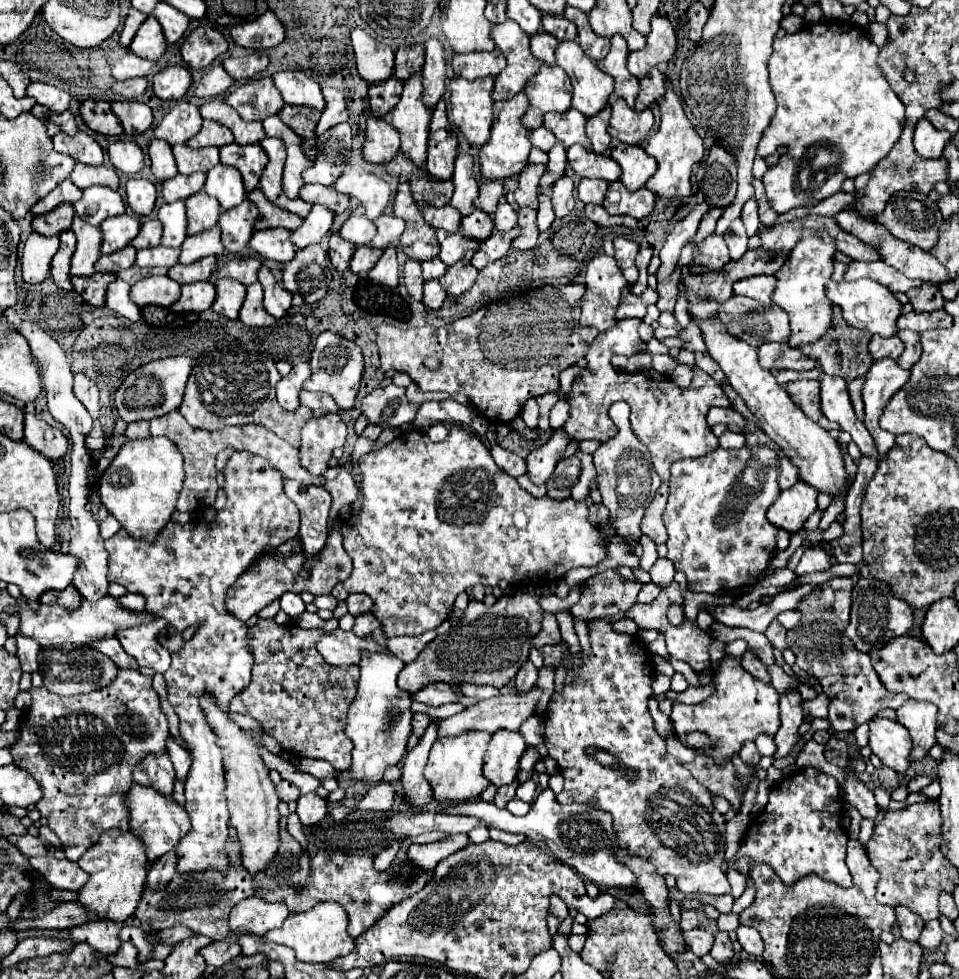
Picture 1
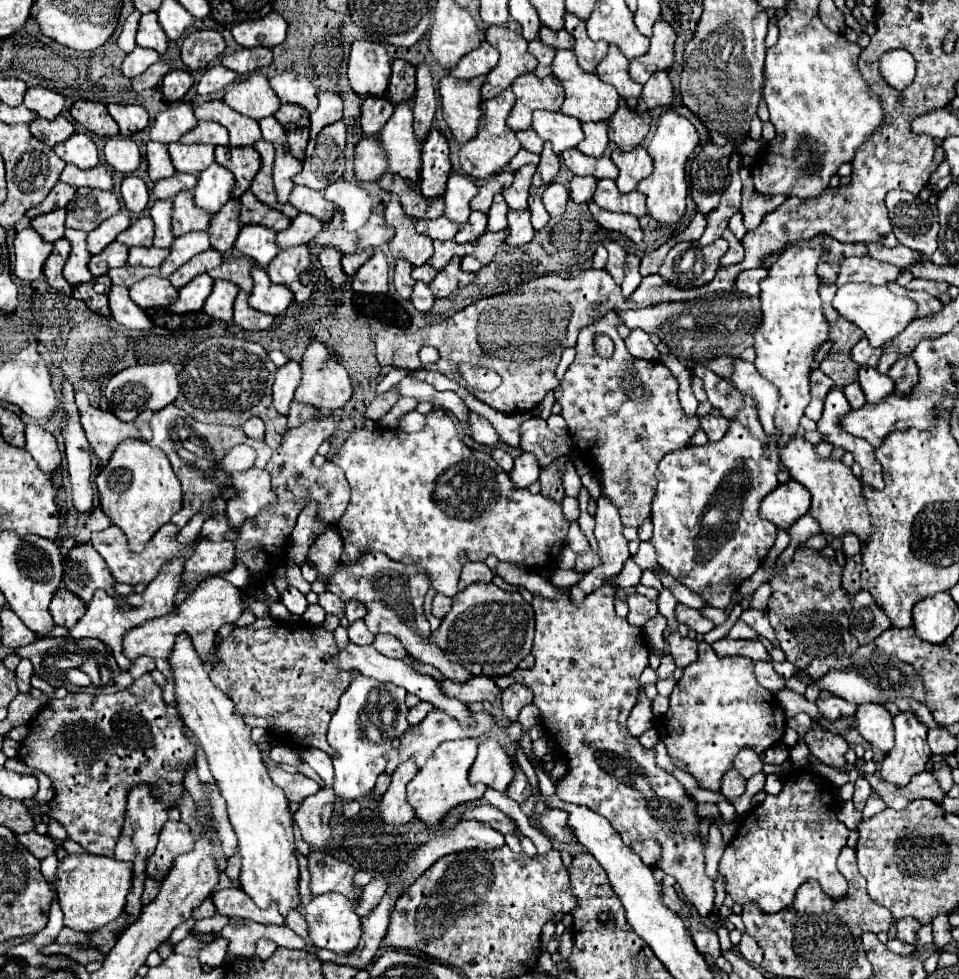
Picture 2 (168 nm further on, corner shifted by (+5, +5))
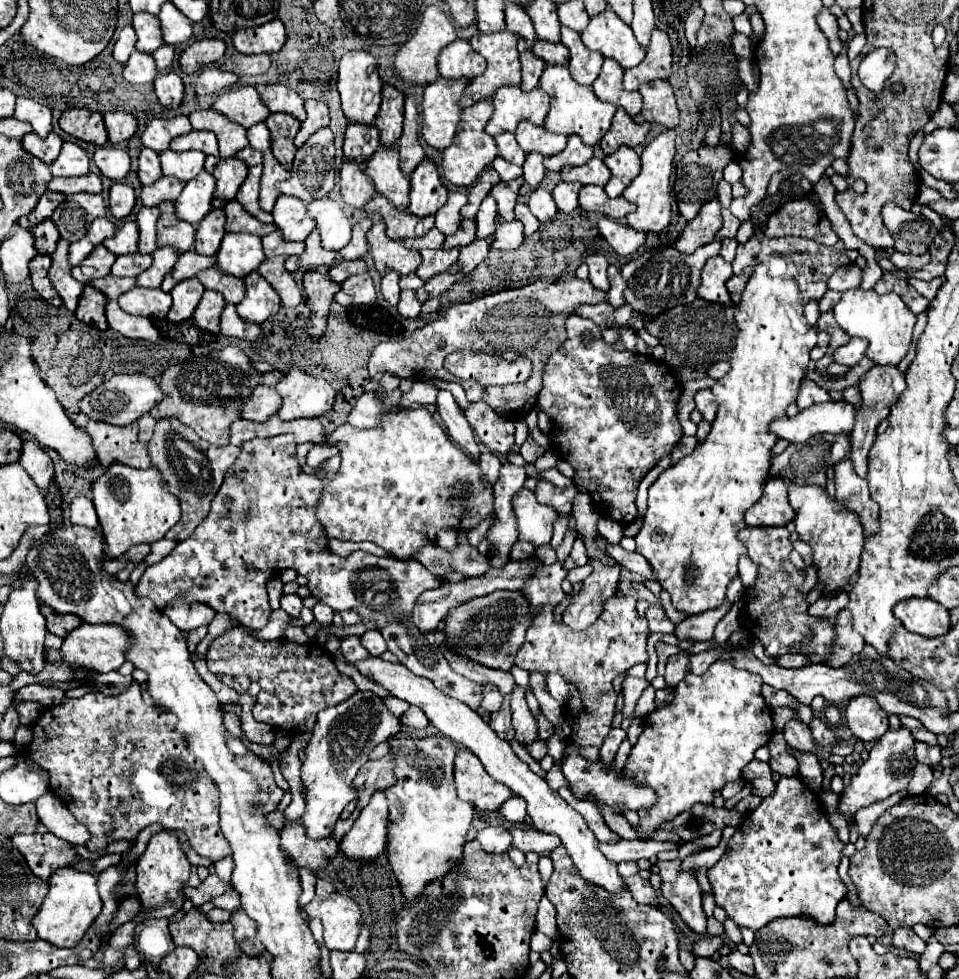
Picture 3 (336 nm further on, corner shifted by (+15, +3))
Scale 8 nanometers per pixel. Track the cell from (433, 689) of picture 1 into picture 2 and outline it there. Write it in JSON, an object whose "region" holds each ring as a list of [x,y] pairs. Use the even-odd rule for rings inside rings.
{"region":[[[471,677],[467,683],[439,681],[439,689],[463,703],[467,701],[493,701],[499,695],[499,689],[489,677]]]}

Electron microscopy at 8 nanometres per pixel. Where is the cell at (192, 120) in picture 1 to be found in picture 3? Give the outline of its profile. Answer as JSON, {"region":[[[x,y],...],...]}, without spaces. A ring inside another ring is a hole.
{"region":[[[179,115],[173,119],[153,119],[145,127],[141,141],[145,147],[149,147],[157,153],[163,153],[165,149],[169,149],[171,139],[175,139],[179,135],[187,135],[187,133],[191,133],[191,129],[193,127],[185,115]]]}

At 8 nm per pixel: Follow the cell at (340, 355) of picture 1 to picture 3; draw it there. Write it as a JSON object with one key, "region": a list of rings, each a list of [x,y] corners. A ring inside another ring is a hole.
{"region":[[[293,367],[287,375],[283,375],[275,387],[283,399],[277,415],[285,421],[299,417],[321,417],[335,401],[335,389],[325,379],[311,377],[299,367]]]}

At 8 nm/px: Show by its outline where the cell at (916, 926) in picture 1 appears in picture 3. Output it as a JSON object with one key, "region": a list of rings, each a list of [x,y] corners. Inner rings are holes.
{"region":[[[897,929],[893,935],[893,947],[921,955],[925,951],[925,941],[921,941],[913,929]]]}

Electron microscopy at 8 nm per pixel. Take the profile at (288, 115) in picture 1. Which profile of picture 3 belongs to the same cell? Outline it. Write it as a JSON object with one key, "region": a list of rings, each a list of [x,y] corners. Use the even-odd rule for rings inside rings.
{"region":[[[271,113],[265,119],[265,125],[271,131],[271,151],[275,159],[285,167],[291,169],[293,157],[295,157],[295,145],[293,139],[299,131],[299,121],[285,113]]]}

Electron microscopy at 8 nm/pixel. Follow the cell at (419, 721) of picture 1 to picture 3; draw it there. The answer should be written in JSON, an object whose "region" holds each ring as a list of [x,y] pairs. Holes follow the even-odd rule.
{"region":[[[409,707],[403,715],[401,715],[401,725],[407,729],[425,729],[429,725],[429,719],[425,717],[425,713],[421,713],[421,709]]]}

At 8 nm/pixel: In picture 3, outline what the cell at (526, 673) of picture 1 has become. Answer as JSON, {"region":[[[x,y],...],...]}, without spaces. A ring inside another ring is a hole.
{"region":[[[505,695],[505,703],[497,713],[491,713],[491,729],[507,743],[511,743],[515,739],[515,729],[511,727],[511,711],[509,711],[509,699],[511,695]]]}

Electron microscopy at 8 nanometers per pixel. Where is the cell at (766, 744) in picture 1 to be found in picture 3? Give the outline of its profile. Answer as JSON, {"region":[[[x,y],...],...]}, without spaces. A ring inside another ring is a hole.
{"region":[[[751,761],[745,769],[743,769],[743,779],[745,783],[749,783],[753,787],[753,795],[765,799],[769,797],[769,793],[773,793],[775,789],[775,781],[771,775],[771,767],[767,763],[761,761]]]}

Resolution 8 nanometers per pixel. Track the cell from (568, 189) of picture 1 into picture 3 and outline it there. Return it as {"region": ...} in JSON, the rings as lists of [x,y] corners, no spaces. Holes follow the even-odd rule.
{"region":[[[541,187],[531,193],[527,205],[529,205],[531,213],[533,213],[539,221],[547,221],[547,219],[551,219],[551,217],[557,213],[557,207],[555,207],[555,201],[553,201],[551,193],[545,191],[545,189],[541,189]]]}

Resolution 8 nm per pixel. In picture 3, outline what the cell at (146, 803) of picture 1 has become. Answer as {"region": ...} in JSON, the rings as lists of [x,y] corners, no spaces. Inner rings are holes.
{"region":[[[163,831],[163,833],[155,833],[149,839],[149,845],[145,849],[145,853],[139,857],[137,861],[137,891],[139,891],[139,901],[141,901],[141,911],[145,913],[145,909],[153,909],[155,917],[171,917],[175,915],[183,901],[185,901],[185,887],[189,881],[189,873],[191,873],[191,863],[187,861],[185,853],[181,851],[181,845],[175,837],[175,833],[171,831]],[[175,899],[179,899],[179,909],[175,909]],[[173,905],[173,907],[169,907]]]}

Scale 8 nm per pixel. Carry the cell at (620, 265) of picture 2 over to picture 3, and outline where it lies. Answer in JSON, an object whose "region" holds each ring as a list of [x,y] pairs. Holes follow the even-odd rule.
{"region":[[[589,255],[585,259],[587,267],[589,267],[589,281],[595,289],[599,291],[607,291],[609,289],[609,281],[607,281],[607,259],[603,255]]]}

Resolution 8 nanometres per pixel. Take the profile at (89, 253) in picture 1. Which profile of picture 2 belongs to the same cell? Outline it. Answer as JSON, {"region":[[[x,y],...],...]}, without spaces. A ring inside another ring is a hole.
{"region":[[[65,229],[65,237],[71,241],[71,253],[69,259],[63,267],[63,277],[71,283],[87,283],[93,279],[87,263],[91,259],[91,253],[87,251],[87,233],[85,231],[77,231],[77,229]]]}

